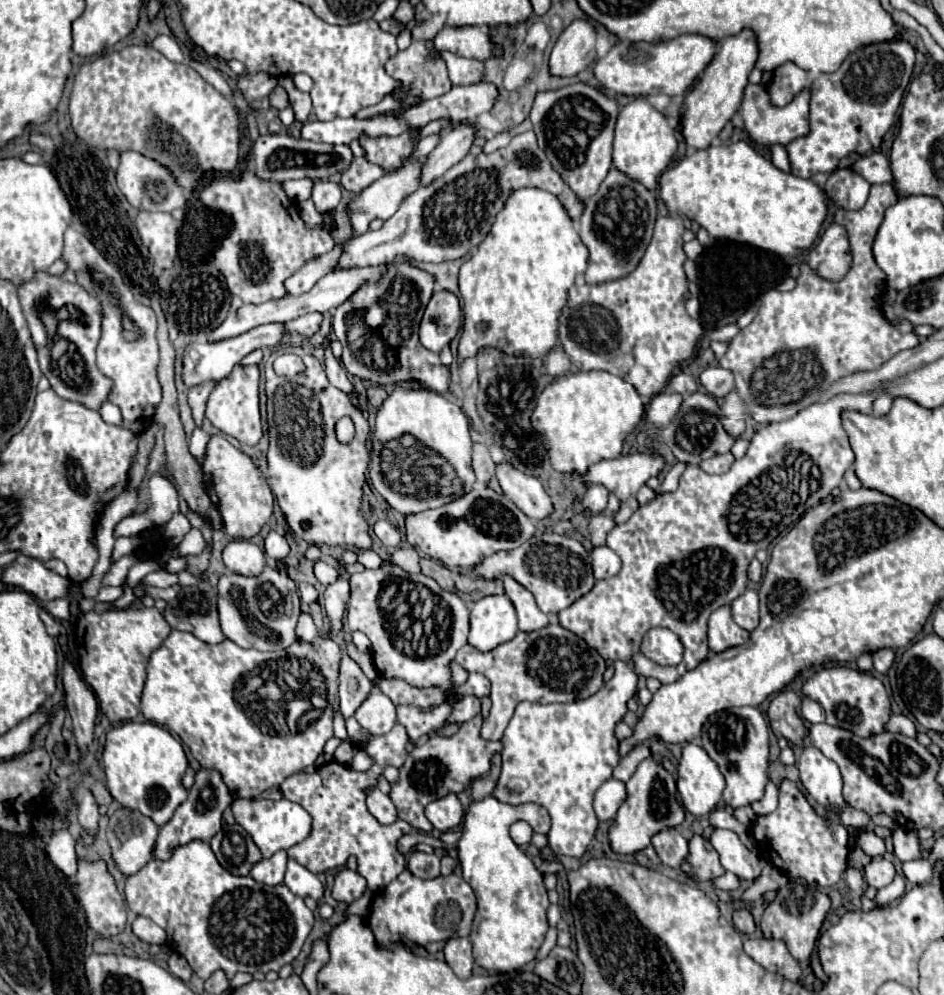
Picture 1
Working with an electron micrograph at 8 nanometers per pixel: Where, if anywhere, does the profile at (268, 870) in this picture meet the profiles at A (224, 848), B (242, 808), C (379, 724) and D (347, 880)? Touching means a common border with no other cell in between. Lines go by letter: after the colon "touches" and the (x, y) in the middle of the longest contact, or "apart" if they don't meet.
A: touches (253, 866)
B: touches (274, 852)
C: apart
D: apart

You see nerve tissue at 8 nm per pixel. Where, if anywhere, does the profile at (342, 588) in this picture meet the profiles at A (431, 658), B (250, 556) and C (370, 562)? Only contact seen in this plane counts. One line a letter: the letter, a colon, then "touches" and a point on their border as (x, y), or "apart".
A: touches (348, 600)
B: apart
C: apart

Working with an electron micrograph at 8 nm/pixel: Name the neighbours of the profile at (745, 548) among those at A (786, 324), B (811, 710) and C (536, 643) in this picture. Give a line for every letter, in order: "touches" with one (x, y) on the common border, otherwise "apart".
A: touches (797, 412)
B: apart
C: touches (583, 640)

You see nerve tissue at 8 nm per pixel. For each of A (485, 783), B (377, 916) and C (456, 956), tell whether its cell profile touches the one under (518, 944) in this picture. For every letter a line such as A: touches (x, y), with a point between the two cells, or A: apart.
A: touches (481, 799)
B: touches (476, 902)
C: touches (472, 951)

